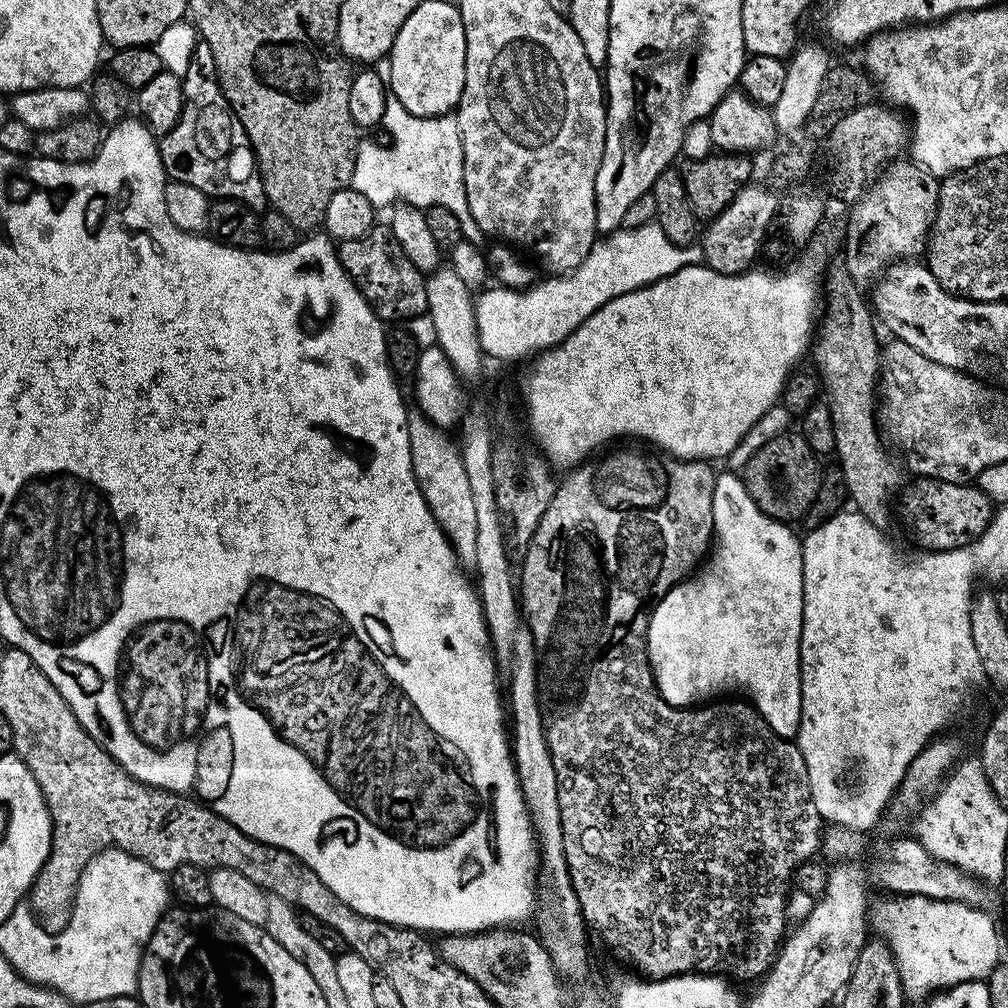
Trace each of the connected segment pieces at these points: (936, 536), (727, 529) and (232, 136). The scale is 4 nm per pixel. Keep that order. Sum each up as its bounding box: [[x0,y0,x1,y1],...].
[[898,478,994,552],[648,470,804,738],[160,50,272,220]]

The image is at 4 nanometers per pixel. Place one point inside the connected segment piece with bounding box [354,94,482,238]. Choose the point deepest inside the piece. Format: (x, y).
(419, 153)

